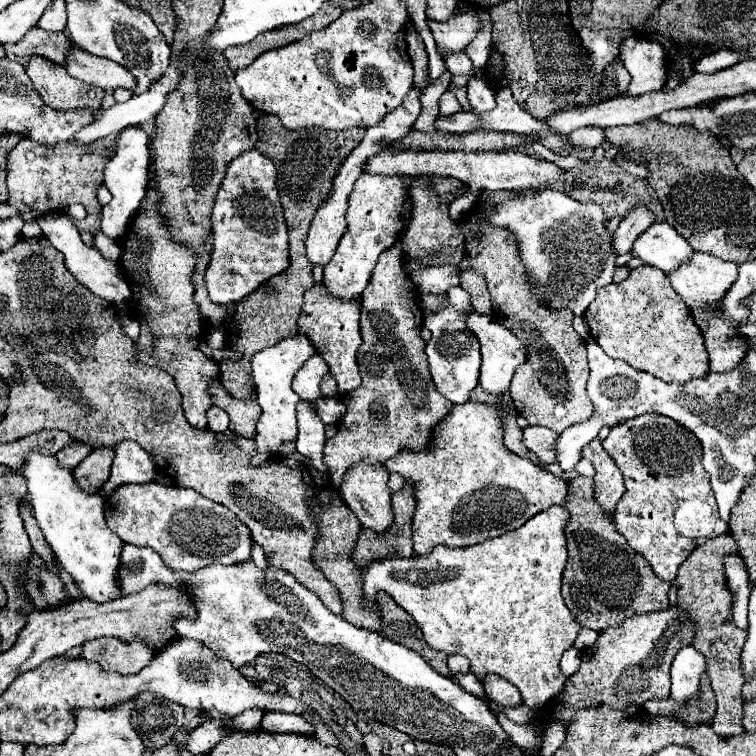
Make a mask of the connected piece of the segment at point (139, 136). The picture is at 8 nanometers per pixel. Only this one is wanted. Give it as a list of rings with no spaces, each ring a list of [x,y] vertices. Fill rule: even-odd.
[[[127,126],[115,140],[113,144],[113,156],[109,158],[103,174],[105,180],[103,184],[107,190],[113,194],[111,202],[101,208],[101,232],[107,234],[113,240],[119,240],[127,230],[129,224],[135,218],[135,212],[143,200],[143,192],[147,186],[147,176],[149,176],[149,148],[147,148],[147,134],[139,126]]]

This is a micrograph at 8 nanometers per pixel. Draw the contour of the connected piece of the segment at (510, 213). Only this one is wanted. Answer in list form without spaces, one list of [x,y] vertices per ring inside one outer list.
[[[525,190],[519,196],[497,202],[477,212],[479,220],[513,232],[521,264],[533,284],[533,296],[549,308],[569,308],[583,314],[593,302],[597,288],[613,282],[615,258],[613,234],[605,226],[605,212],[599,204],[581,204],[561,190]]]

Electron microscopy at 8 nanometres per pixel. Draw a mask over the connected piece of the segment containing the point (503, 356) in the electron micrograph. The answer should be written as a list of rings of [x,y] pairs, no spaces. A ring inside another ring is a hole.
[[[473,312],[467,318],[467,326],[475,332],[475,336],[481,342],[481,356],[483,356],[483,364],[481,364],[481,376],[479,376],[479,384],[491,392],[491,394],[499,394],[505,392],[511,384],[513,372],[519,364],[523,364],[527,360],[527,348],[521,344],[521,340],[505,326],[501,326],[499,322],[495,322],[491,316],[483,316]]]

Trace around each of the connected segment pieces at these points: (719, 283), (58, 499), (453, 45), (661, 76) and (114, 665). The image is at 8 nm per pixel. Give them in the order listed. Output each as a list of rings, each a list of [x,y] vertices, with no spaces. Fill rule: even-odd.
[[[693,250],[689,262],[669,272],[673,290],[687,302],[687,306],[705,304],[715,308],[715,300],[735,282],[739,264],[719,260],[707,252]]]
[[[29,450],[23,468],[19,474],[27,484],[27,502],[33,508],[33,514],[43,530],[43,536],[61,566],[73,576],[79,584],[81,592],[93,602],[107,602],[121,596],[121,588],[117,586],[117,568],[119,554],[123,548],[123,540],[113,534],[103,518],[103,496],[83,492],[75,478],[73,470],[59,464],[55,456],[39,454],[37,450]]]
[[[467,10],[453,14],[445,22],[429,22],[429,28],[433,32],[433,38],[437,42],[437,48],[447,48],[447,52],[457,52],[459,48],[465,48],[481,30],[481,20],[477,16],[477,10]]]
[[[627,38],[621,44],[621,60],[631,74],[631,84],[626,96],[637,96],[643,92],[657,92],[663,88],[667,76],[665,50],[659,42],[647,38]]]
[[[95,638],[81,644],[81,656],[97,662],[105,672],[119,672],[123,676],[137,674],[153,660],[153,650],[143,640],[123,642],[119,638]]]

